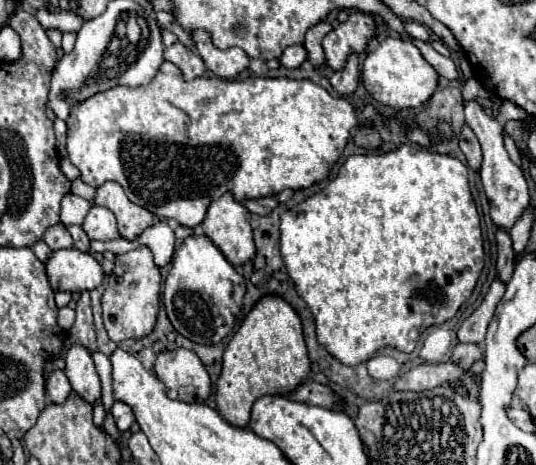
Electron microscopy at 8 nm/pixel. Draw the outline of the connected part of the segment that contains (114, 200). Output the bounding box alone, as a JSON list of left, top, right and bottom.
[95,182,157,242]

